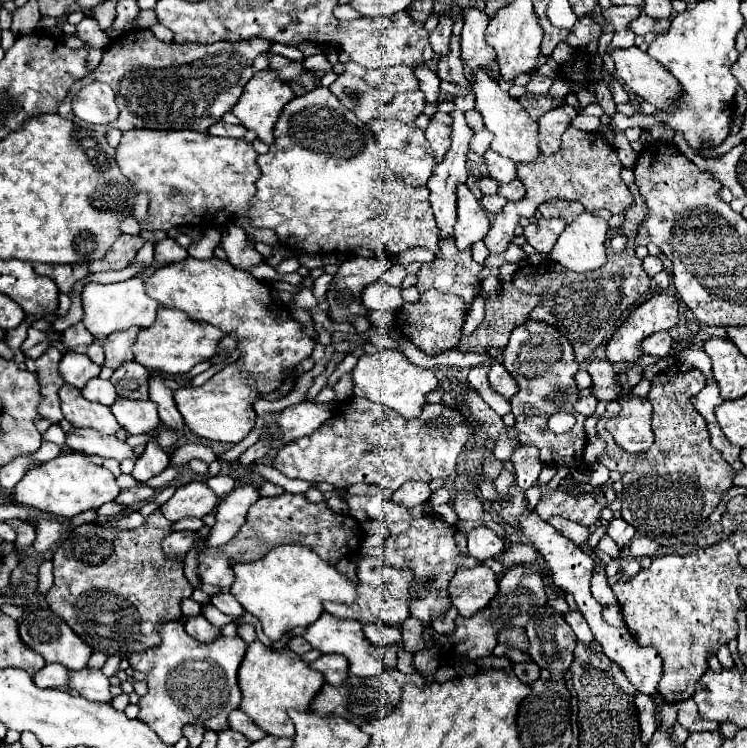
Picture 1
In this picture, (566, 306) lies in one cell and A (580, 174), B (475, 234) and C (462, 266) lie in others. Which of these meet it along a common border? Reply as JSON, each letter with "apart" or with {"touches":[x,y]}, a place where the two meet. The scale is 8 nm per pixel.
{"A":{"touches":[630,207]},"B":"apart","C":"apart"}

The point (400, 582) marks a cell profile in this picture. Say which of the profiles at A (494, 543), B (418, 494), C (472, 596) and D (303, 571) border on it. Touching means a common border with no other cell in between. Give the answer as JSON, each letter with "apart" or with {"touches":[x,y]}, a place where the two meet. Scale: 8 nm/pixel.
{"A":"apart","B":"apart","C":"apart","D":{"touches":[341,602]}}

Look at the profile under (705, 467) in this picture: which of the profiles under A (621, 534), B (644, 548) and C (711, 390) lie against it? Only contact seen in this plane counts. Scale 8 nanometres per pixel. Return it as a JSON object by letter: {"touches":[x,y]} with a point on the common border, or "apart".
{"A":{"touches":[630,524]},"B":{"touches":[643,535]},"C":{"touches":[694,405]}}

